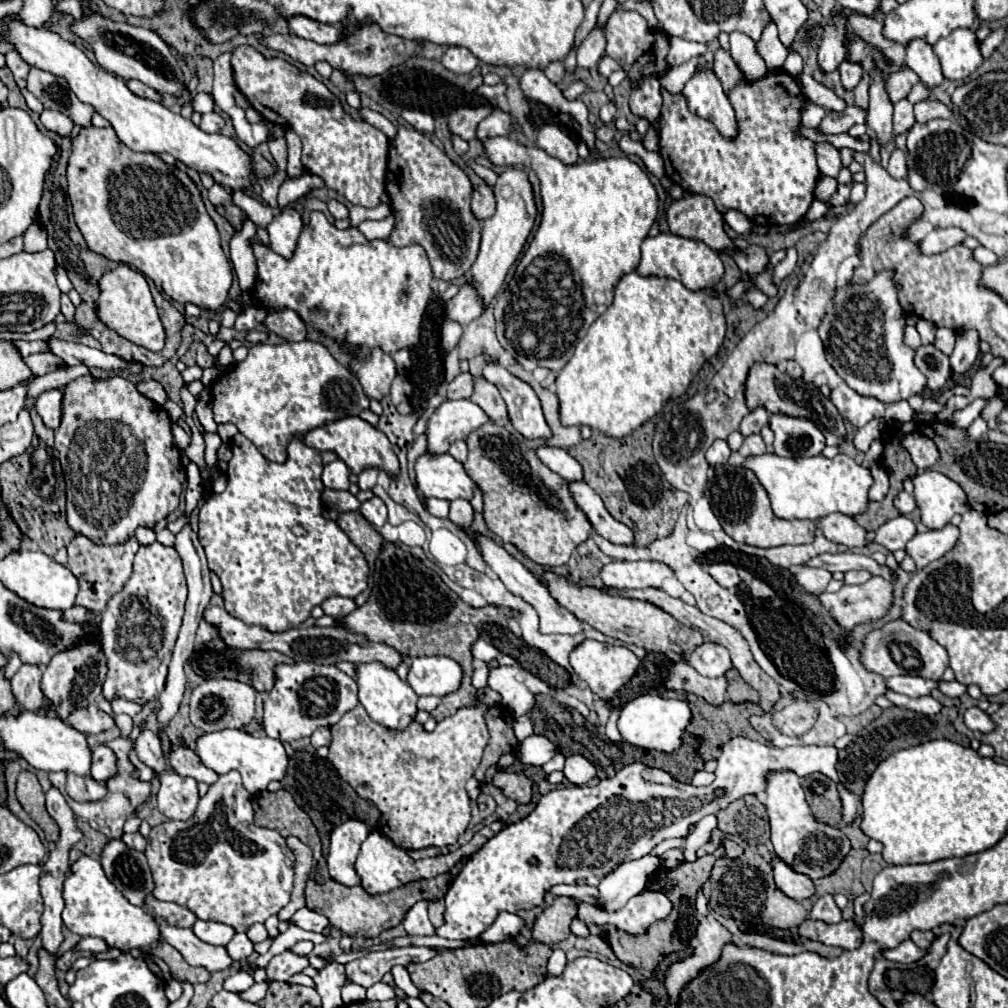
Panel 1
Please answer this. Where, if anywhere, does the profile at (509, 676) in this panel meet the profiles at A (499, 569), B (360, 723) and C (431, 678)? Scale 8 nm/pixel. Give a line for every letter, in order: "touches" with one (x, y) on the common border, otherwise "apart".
A: apart
B: touches (498, 693)
C: apart

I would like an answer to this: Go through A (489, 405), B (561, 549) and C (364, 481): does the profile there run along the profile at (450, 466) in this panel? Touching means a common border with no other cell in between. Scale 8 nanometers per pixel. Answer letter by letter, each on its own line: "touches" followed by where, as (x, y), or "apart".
A: apart
B: touches (469, 476)
C: apart

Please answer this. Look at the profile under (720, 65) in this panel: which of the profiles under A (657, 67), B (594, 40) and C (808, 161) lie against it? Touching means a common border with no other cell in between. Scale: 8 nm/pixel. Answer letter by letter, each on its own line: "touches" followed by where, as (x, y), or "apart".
A: apart
B: apart
C: touches (735, 84)

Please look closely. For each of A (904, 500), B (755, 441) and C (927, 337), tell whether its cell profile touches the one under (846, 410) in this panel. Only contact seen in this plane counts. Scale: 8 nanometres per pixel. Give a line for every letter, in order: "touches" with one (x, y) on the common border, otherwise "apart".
A: apart
B: apart
C: apart

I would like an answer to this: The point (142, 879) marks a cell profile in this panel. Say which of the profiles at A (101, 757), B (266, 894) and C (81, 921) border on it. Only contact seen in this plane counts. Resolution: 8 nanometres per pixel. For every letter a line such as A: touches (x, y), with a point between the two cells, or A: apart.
A: apart
B: touches (151, 871)
C: touches (118, 889)

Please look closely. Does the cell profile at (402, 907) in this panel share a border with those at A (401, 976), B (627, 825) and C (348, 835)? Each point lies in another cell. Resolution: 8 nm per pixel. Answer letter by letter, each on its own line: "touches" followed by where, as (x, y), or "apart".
A: apart
B: touches (453, 878)
C: touches (344, 884)

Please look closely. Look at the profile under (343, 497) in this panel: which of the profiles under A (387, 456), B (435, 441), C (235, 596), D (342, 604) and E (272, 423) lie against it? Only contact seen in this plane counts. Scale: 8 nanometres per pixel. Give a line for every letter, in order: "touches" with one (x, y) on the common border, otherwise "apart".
A: apart
B: apart
C: touches (322, 499)
D: apart
E: apart

